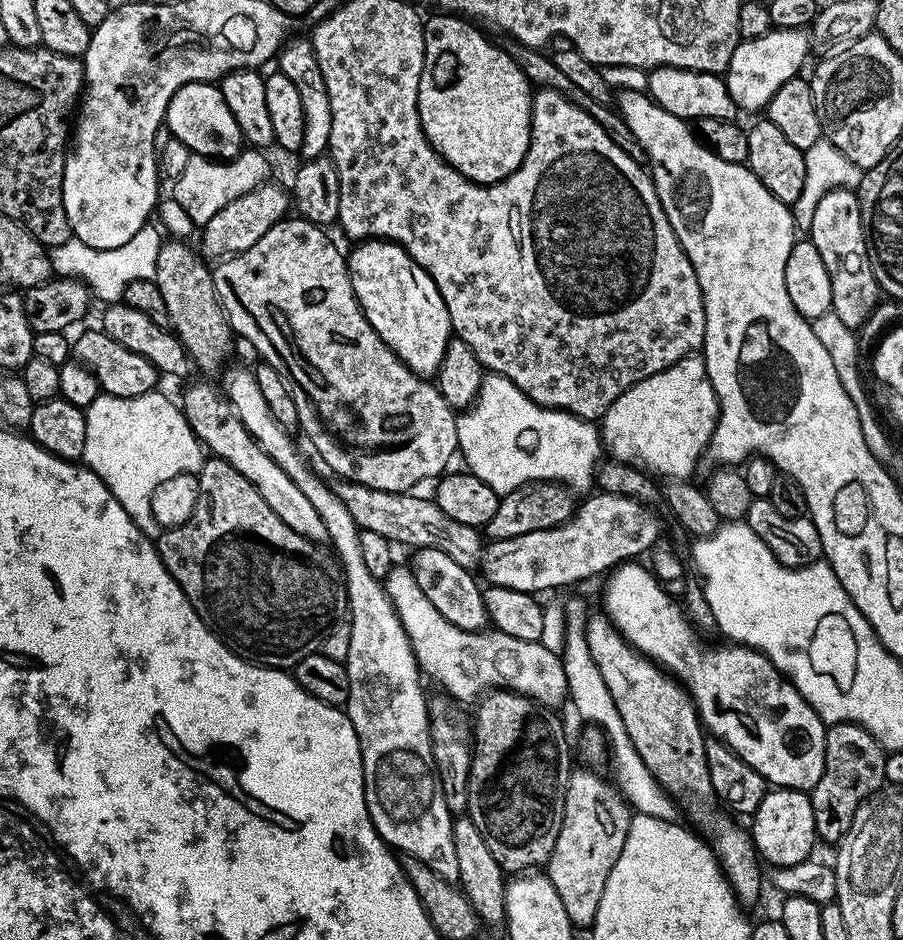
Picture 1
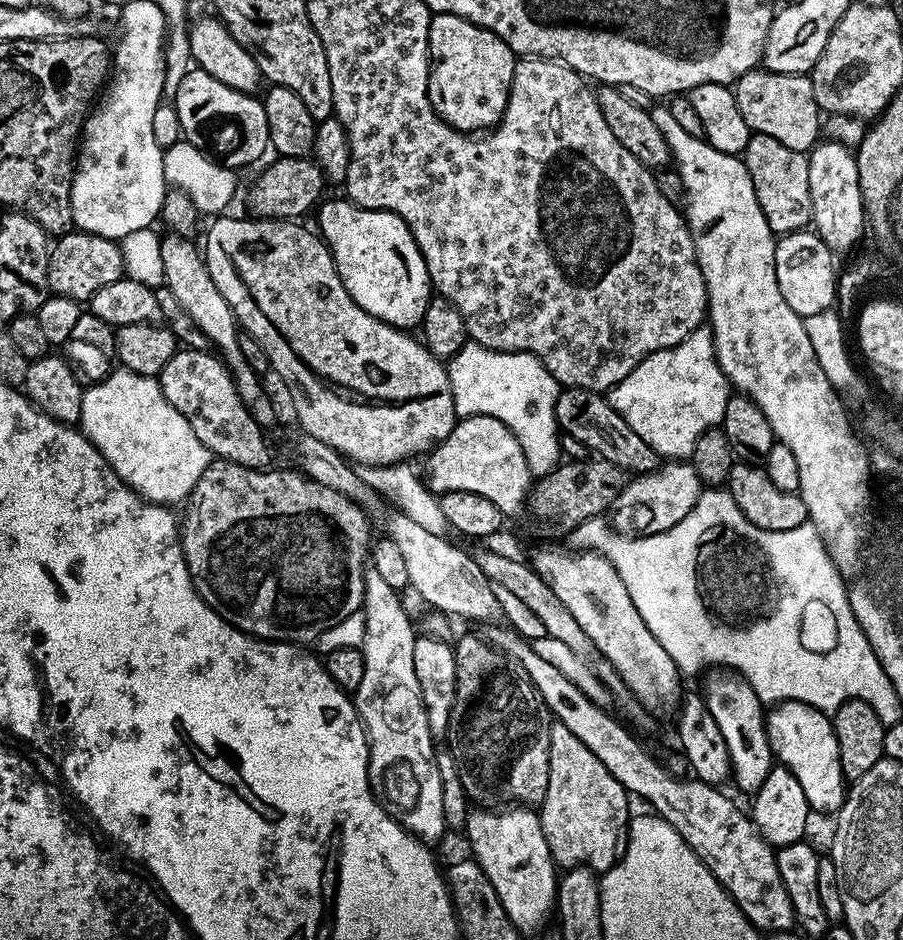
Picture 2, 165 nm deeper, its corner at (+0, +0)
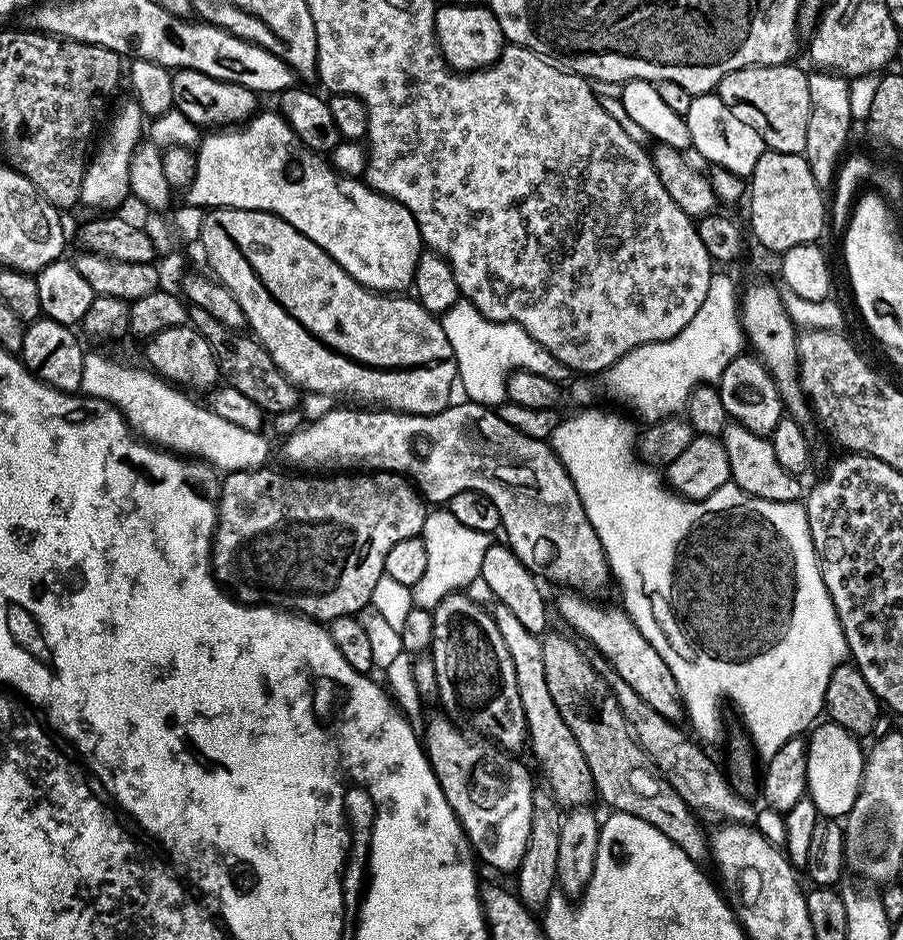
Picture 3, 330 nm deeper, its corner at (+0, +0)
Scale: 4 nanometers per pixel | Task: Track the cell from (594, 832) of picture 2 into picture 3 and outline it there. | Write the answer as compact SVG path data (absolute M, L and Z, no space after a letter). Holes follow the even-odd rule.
M496 604L494 615L498 634L502 634L502 642L506 642L506 650L510 650L510 662L514 662L514 678L518 678L518 698L522 698L522 710L528 723L530 749L548 779L545 780L547 788L565 809L591 805L591 800L596 796L596 787L590 766L586 766L586 754L582 754L578 738L570 734L570 726L562 722L562 714L558 714L558 706L554 706L554 698L550 698L550 690L546 686L546 670L542 663L541 637L526 630L526 626L518 622L512 611L506 610L506 606Z

